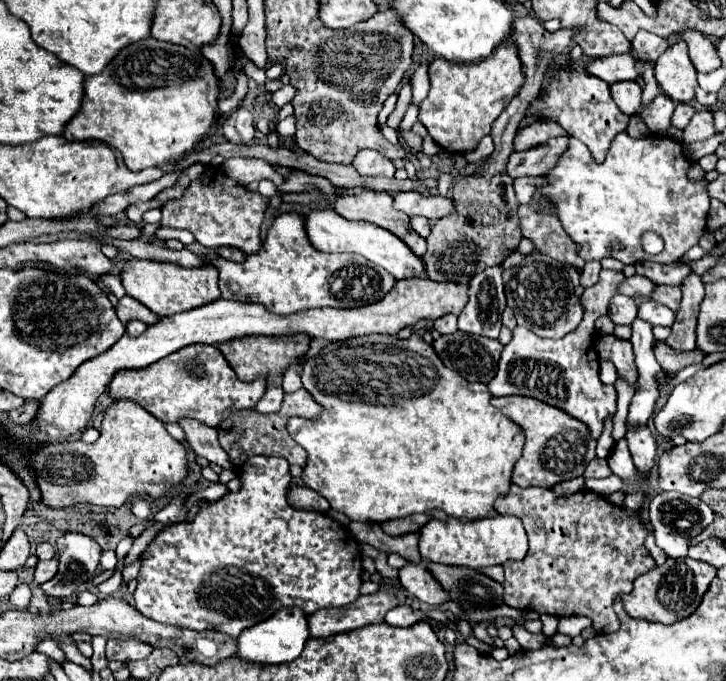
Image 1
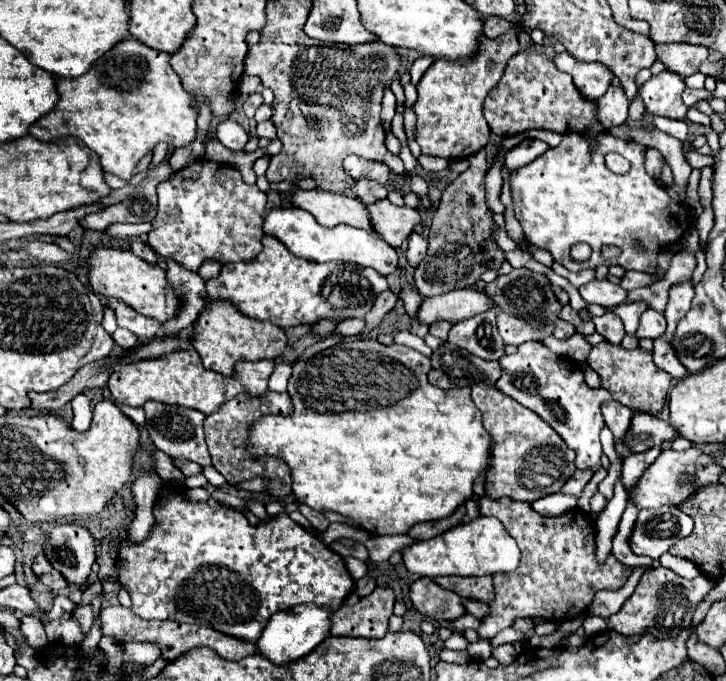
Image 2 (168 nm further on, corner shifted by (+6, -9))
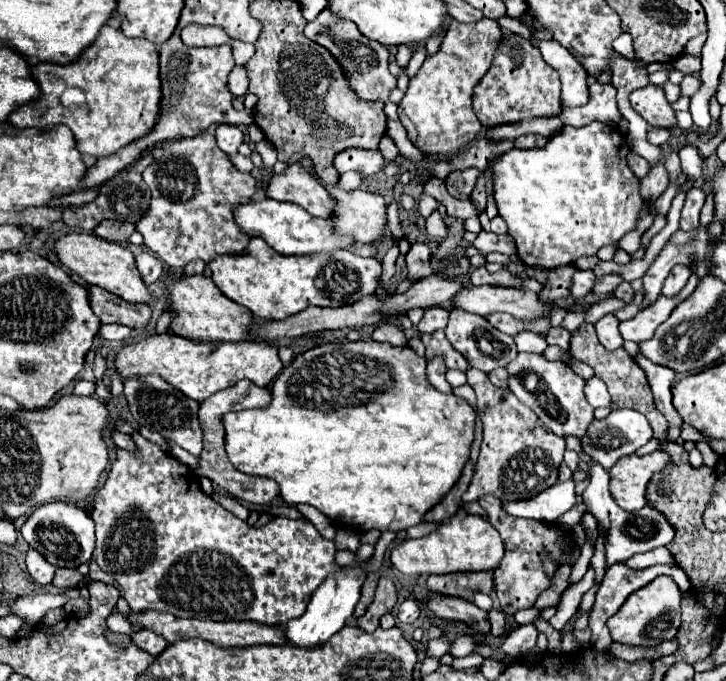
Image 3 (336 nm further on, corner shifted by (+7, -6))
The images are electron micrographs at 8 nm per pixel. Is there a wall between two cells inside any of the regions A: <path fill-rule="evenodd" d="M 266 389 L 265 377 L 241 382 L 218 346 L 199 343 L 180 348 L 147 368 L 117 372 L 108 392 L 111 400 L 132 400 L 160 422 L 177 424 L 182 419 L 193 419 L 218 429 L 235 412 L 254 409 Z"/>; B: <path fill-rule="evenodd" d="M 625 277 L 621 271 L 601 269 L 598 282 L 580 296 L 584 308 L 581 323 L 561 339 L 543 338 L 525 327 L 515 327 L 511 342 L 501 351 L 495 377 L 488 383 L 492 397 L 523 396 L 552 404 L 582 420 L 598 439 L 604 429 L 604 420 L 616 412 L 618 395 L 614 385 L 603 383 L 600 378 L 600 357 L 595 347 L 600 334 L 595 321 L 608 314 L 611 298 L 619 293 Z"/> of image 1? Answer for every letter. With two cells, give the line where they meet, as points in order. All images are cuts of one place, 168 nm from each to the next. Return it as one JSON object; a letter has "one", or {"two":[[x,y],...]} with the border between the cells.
{"A":"one","B":"one"}

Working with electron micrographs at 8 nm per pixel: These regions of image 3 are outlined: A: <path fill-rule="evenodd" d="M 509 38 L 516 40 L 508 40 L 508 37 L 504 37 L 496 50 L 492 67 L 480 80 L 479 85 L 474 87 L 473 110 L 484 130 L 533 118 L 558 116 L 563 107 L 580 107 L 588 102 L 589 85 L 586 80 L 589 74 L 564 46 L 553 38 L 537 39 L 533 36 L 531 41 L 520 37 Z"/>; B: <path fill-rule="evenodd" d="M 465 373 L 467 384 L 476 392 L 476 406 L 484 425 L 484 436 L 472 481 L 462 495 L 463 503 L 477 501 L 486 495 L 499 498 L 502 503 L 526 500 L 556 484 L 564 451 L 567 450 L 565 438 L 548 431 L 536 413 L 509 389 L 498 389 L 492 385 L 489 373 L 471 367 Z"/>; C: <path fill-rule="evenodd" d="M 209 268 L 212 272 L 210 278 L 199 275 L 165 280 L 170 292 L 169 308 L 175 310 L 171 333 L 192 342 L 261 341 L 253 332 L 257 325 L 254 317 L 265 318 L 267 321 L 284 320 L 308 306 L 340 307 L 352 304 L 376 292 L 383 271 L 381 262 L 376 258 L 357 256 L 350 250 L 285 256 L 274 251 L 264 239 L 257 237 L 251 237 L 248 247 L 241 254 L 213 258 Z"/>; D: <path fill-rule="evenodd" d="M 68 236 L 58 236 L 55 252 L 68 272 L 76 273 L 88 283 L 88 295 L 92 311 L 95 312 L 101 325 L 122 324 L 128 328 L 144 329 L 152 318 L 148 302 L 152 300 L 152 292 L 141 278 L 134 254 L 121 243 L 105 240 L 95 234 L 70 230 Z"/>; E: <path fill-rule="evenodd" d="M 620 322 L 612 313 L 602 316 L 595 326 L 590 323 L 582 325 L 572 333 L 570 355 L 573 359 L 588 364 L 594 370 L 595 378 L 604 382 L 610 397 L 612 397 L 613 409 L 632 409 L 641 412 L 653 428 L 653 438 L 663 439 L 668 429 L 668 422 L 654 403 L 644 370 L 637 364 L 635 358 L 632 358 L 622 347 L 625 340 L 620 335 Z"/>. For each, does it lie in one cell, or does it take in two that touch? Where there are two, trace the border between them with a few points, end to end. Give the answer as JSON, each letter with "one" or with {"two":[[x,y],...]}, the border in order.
{"A":{"two":[[531,41],[540,52],[541,57],[558,74],[561,89],[560,99],[563,106]]},"B":"one","C":{"two":[[211,277],[215,285],[225,295],[242,305],[254,316]]},"D":{"two":[[88,286],[94,284],[115,293],[126,301],[146,305]]},"E":{"two":[[595,326],[596,337],[605,348],[614,349],[621,347]]}}

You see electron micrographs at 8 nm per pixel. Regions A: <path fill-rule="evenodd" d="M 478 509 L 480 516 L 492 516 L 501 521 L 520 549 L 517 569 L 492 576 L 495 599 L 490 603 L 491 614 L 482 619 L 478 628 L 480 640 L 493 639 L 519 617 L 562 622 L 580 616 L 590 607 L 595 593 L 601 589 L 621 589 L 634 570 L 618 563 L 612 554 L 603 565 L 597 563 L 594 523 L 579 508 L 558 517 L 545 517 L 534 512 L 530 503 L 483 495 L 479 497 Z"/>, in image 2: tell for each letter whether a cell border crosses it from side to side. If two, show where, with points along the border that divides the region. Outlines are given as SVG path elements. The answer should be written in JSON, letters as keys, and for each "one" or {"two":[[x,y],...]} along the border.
{"A":"one"}

